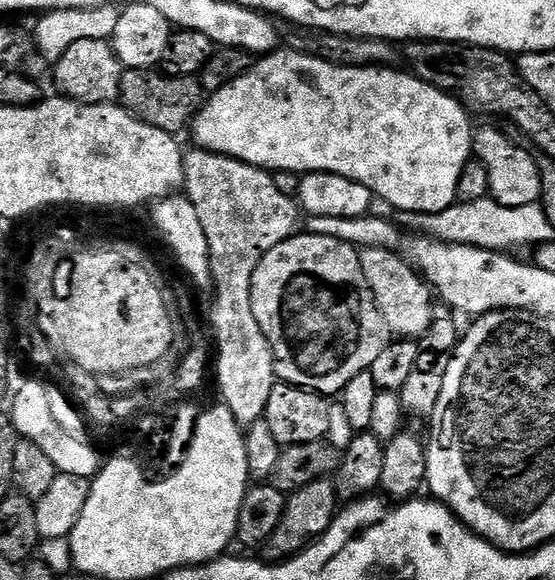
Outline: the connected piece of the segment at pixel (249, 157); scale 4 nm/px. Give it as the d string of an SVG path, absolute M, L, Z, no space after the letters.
M277 50L271 55L265 55L253 63L251 69L227 84L225 88L219 88L211 93L210 99L205 103L194 121L196 128L196 140L201 149L216 152L219 156L232 156L235 160L241 160L247 164L253 164L255 168L265 169L273 174L279 172L333 172L342 174L351 180L362 182L371 190L373 197L385 200L390 207L396 208L397 213L425 212L426 214L438 214L446 210L452 204L457 203L456 195L460 179L464 173L464 167L473 159L472 141L474 139L474 124L471 124L470 113L460 101L455 100L449 92L438 90L430 86L426 81L413 76L411 71L396 72L392 66L373 66L371 68L343 68L334 66L330 62L320 59L319 56L305 56L303 52L295 50Z

